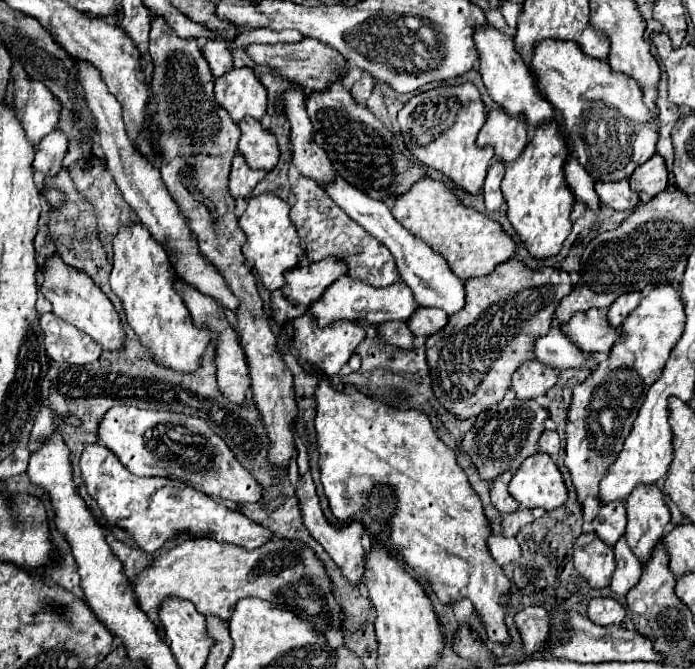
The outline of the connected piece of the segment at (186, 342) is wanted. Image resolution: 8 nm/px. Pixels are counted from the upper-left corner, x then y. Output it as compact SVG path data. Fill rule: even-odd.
M140 223L122 225L118 235L114 237L114 269L110 273L110 287L112 291L122 299L124 311L128 317L128 325L138 333L142 343L148 347L152 357L162 367L172 367L174 371L196 371L200 367L200 357L206 351L208 341L212 339L212 333L208 327L196 327L192 317L188 315L188 309L184 307L184 301L180 293L174 289L176 273L172 269L172 263L166 255L166 251L148 235L148 231Z

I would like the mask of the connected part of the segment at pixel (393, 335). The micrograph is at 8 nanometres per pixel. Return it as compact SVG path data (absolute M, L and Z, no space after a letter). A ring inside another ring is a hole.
M388 321L388 323L380 325L378 331L386 343L392 343L392 345L402 347L402 349L412 349L414 333L408 329L406 321Z

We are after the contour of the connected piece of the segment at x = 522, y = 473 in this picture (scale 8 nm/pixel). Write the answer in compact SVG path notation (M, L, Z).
M548 453L528 457L510 481L510 495L526 507L542 507L546 511L560 507L566 497L562 473Z

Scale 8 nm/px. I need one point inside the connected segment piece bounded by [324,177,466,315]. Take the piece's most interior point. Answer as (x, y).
(427, 273)

